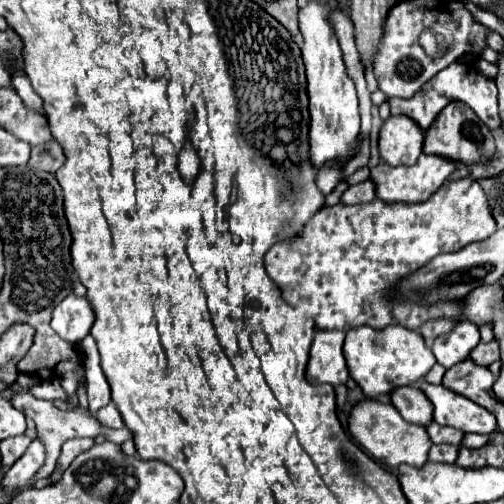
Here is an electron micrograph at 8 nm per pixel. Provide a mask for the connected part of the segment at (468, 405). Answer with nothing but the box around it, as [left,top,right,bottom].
[421,382,497,434]

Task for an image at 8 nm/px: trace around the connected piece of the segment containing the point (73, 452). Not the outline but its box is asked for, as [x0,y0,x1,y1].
[51,438,93,482]

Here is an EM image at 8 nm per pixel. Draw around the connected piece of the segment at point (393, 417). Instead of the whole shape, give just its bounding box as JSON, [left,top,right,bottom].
[349,400,433,468]

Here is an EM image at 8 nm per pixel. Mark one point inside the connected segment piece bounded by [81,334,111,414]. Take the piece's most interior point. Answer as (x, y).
(99, 392)

